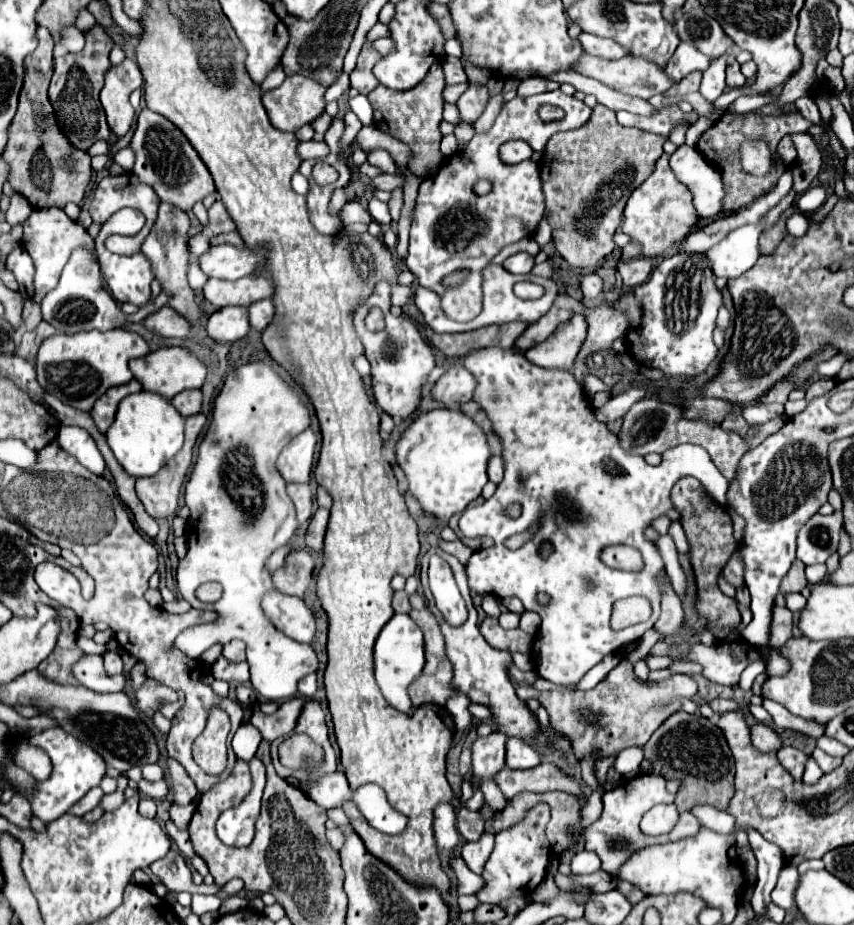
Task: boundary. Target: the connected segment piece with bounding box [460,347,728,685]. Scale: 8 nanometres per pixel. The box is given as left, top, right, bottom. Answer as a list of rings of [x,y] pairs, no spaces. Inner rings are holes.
[[[484,347],[472,351],[464,357],[464,367],[478,379],[478,389],[474,393],[474,401],[482,405],[482,409],[490,415],[494,423],[494,431],[504,441],[502,457],[506,459],[504,481],[498,485],[496,493],[484,501],[484,505],[464,509],[460,517],[462,535],[490,535],[494,545],[490,549],[482,549],[474,553],[466,565],[470,589],[476,593],[494,593],[502,597],[518,597],[526,611],[536,611],[542,615],[542,627],[534,643],[534,661],[538,675],[558,683],[568,685],[576,683],[590,671],[596,663],[600,663],[606,655],[622,649],[628,643],[636,643],[650,627],[654,627],[660,615],[662,603],[662,585],[660,575],[664,571],[664,561],[652,541],[644,537],[644,529],[670,509],[674,503],[670,499],[672,487],[682,477],[696,477],[707,494],[722,506],[726,505],[728,481],[714,467],[710,455],[704,447],[698,445],[678,445],[668,449],[662,455],[660,465],[648,465],[644,457],[628,453],[620,447],[620,441],[614,433],[608,431],[604,423],[594,419],[592,405],[580,385],[576,383],[570,371],[548,371],[532,365],[522,351],[518,349],[500,349],[500,347]],[[508,503],[520,503],[522,515],[518,519],[508,519],[502,515],[502,509]],[[538,525],[534,537],[526,541],[520,549],[508,549],[504,541],[516,533],[524,533]],[[542,541],[550,541],[554,545],[554,555],[542,559],[536,549]],[[608,545],[630,545],[642,553],[644,569],[638,573],[626,573],[616,569],[604,569],[600,561],[600,553]],[[536,593],[548,593],[552,601],[546,607],[536,603]],[[632,595],[646,597],[652,605],[652,617],[644,623],[630,625],[622,631],[614,631],[610,627],[612,605],[618,599],[626,599]]]

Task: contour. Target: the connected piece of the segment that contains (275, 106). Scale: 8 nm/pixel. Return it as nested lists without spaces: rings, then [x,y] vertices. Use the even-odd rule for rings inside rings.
[[[290,75],[286,81],[262,95],[270,123],[286,133],[296,133],[300,127],[310,125],[326,109],[326,87],[304,75]]]

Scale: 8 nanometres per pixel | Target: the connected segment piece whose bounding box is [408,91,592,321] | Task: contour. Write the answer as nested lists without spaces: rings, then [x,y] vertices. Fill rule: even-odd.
[[[550,91],[532,97],[514,97],[504,103],[490,131],[476,133],[464,151],[450,155],[434,177],[428,177],[420,183],[416,219],[410,229],[408,269],[418,277],[418,283],[422,287],[428,287],[442,297],[442,309],[450,319],[470,321],[480,313],[482,287],[478,271],[484,269],[504,245],[530,237],[536,231],[546,209],[538,165],[534,161],[506,165],[498,157],[498,147],[506,141],[522,139],[534,151],[543,152],[554,133],[578,129],[590,119],[590,115],[592,109],[584,101],[568,97],[562,91]],[[544,103],[566,109],[566,117],[562,121],[544,123],[542,119],[538,119],[538,107]],[[480,177],[488,177],[494,183],[494,189],[484,197],[472,191],[472,185]],[[454,271],[472,273],[468,273],[462,283],[446,287],[442,281]]]

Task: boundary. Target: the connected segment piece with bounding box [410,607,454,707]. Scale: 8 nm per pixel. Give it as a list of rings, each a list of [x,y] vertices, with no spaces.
[[[428,607],[420,611],[416,609],[410,611],[410,617],[422,629],[424,643],[426,643],[426,667],[422,675],[410,685],[412,705],[420,707],[428,701],[436,705],[446,705],[446,701],[454,695],[452,689],[454,669],[450,665],[450,659],[446,659],[446,643],[440,631],[440,623],[430,613]]]

